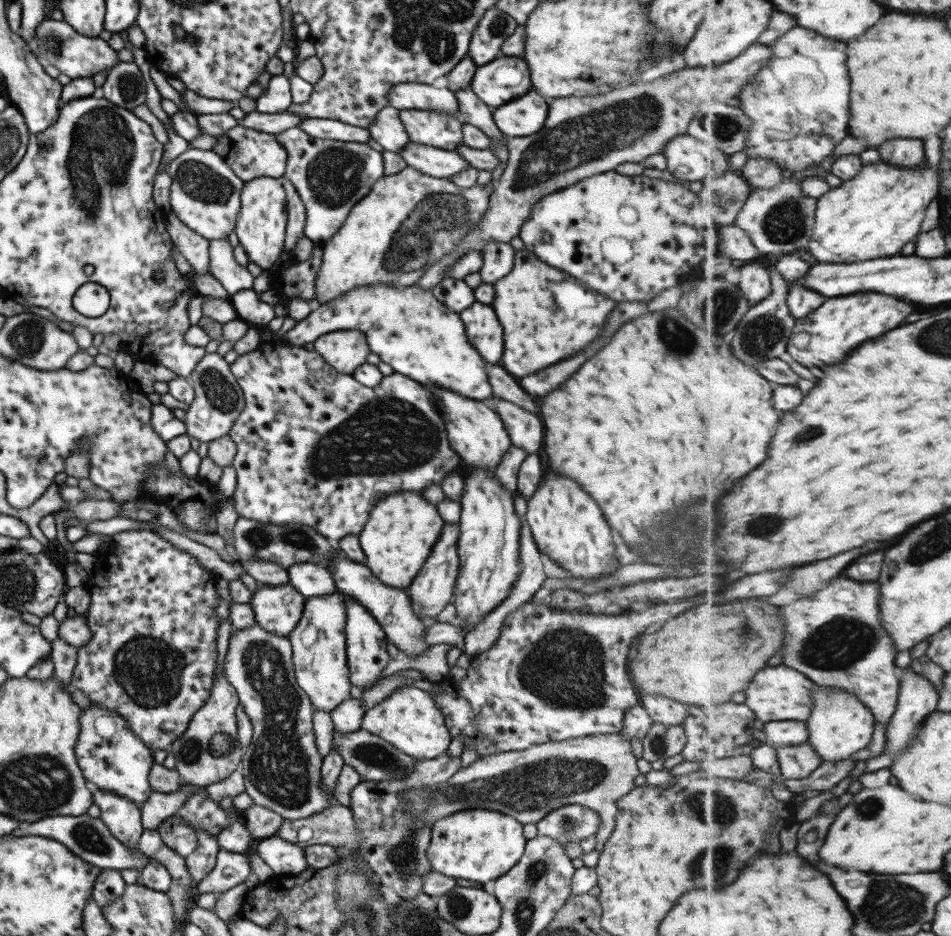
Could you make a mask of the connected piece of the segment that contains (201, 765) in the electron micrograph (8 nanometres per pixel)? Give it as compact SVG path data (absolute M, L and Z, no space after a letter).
M222 668L219 676L213 678L211 694L204 706L194 714L181 738L174 739L168 748L176 759L174 769L179 772L183 784L205 788L228 778L241 765L243 753L235 718L238 705L237 693L226 679L225 668Z

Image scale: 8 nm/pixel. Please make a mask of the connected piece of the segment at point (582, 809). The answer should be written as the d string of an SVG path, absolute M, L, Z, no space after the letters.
M582 805L561 806L536 823L537 836L554 838L562 847L567 842L580 843L582 838L595 836L598 826L600 815Z

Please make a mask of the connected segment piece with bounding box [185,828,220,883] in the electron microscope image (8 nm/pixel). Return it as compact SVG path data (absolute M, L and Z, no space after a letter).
M194 828L198 846L194 852L185 856L186 870L192 876L194 882L199 883L213 868L217 861L217 854L220 850L217 837L200 828Z

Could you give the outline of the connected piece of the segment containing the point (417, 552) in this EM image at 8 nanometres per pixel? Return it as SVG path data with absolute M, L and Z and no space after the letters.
M398 492L378 498L369 512L368 522L358 535L366 555L365 564L372 574L386 586L406 588L424 566L434 544L445 526L437 506L430 504L420 492Z

